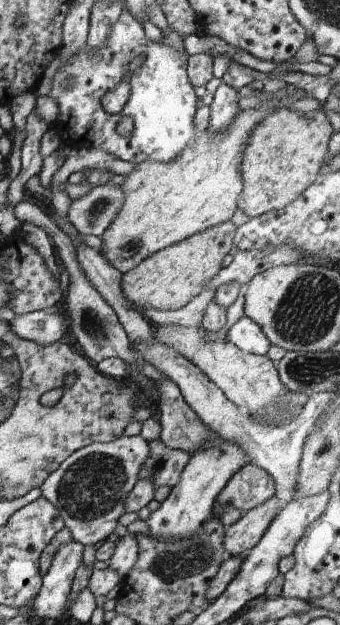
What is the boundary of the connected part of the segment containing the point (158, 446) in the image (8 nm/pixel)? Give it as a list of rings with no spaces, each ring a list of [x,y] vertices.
[[[162,440],[149,443],[150,454],[141,468],[140,478],[151,477],[156,489],[159,486],[173,487],[180,478],[181,472],[190,458],[185,450],[174,450],[167,447]]]

